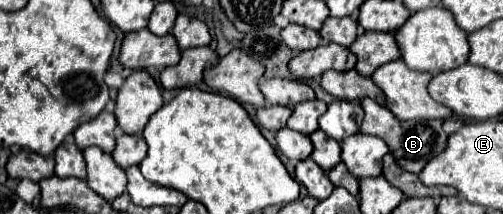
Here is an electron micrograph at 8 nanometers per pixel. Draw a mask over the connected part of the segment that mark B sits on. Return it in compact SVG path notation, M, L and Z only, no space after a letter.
M363 98L361 100L361 106L365 110L365 118L363 118L363 124L361 124L361 132L363 134L373 134L373 136L379 136L387 142L391 154L395 156L395 162L407 170L407 172L415 172L419 174L423 170L423 166L433 158L437 156L439 152L443 152L447 148L447 134L443 132L441 128L441 120L423 120L421 122L401 122L397 120L387 108L379 106L375 100L371 98Z

